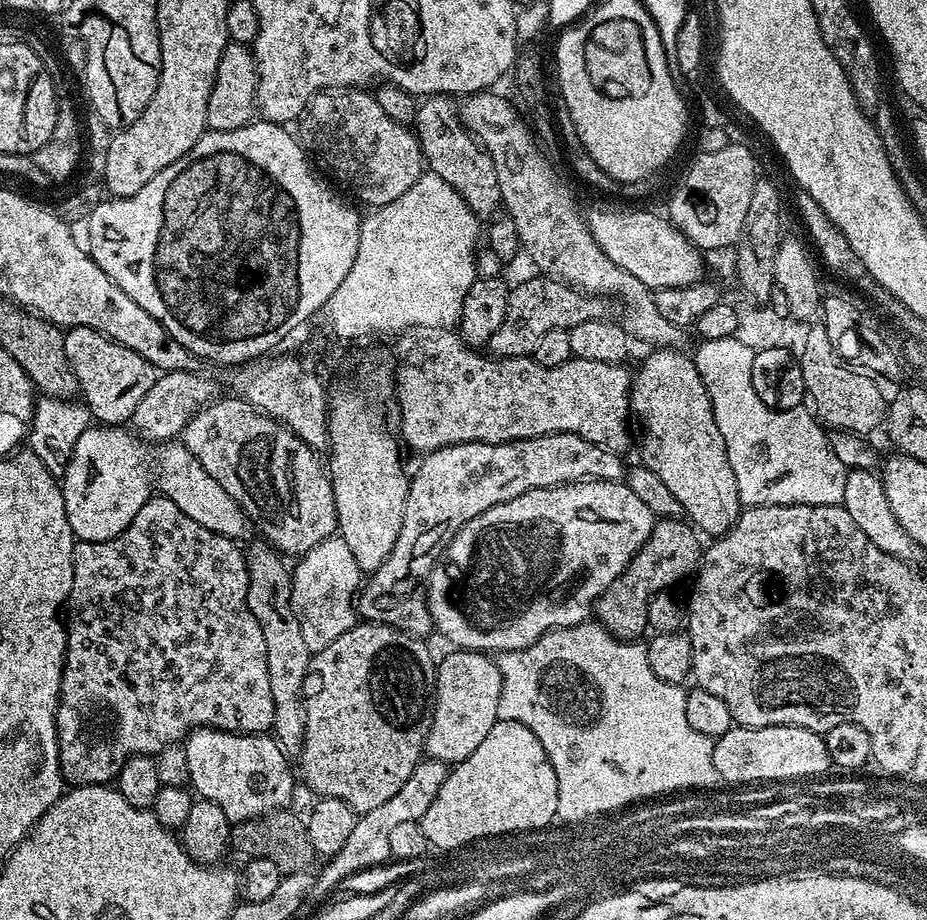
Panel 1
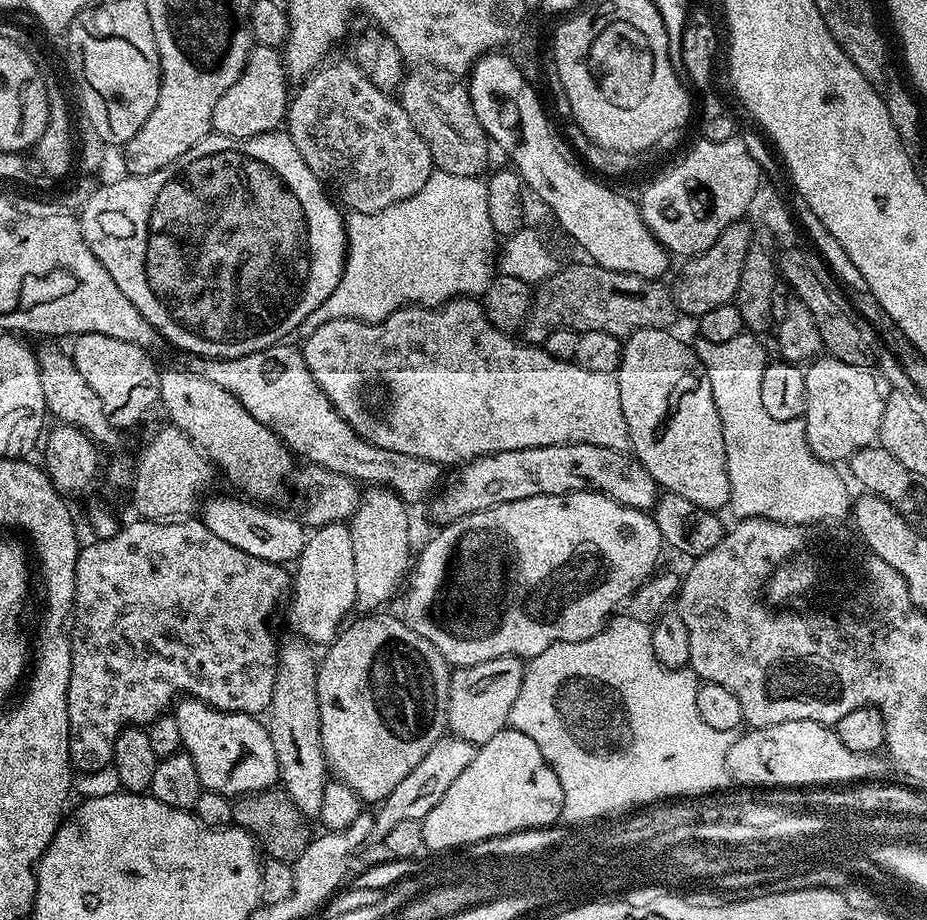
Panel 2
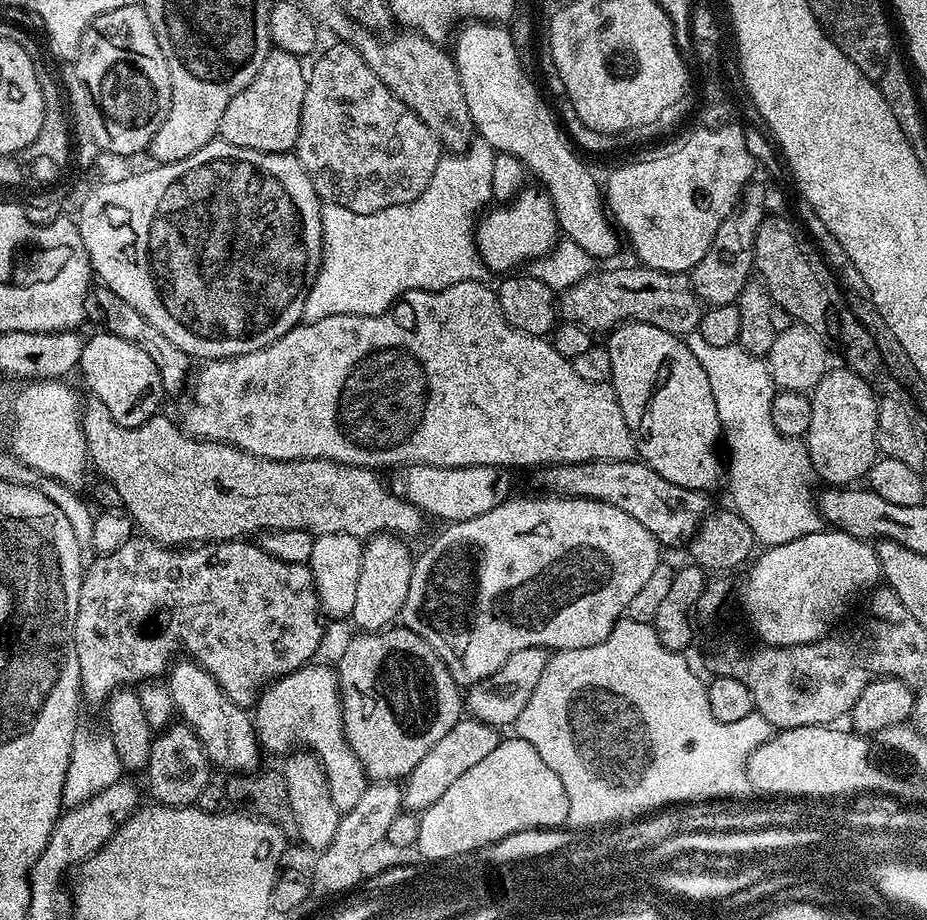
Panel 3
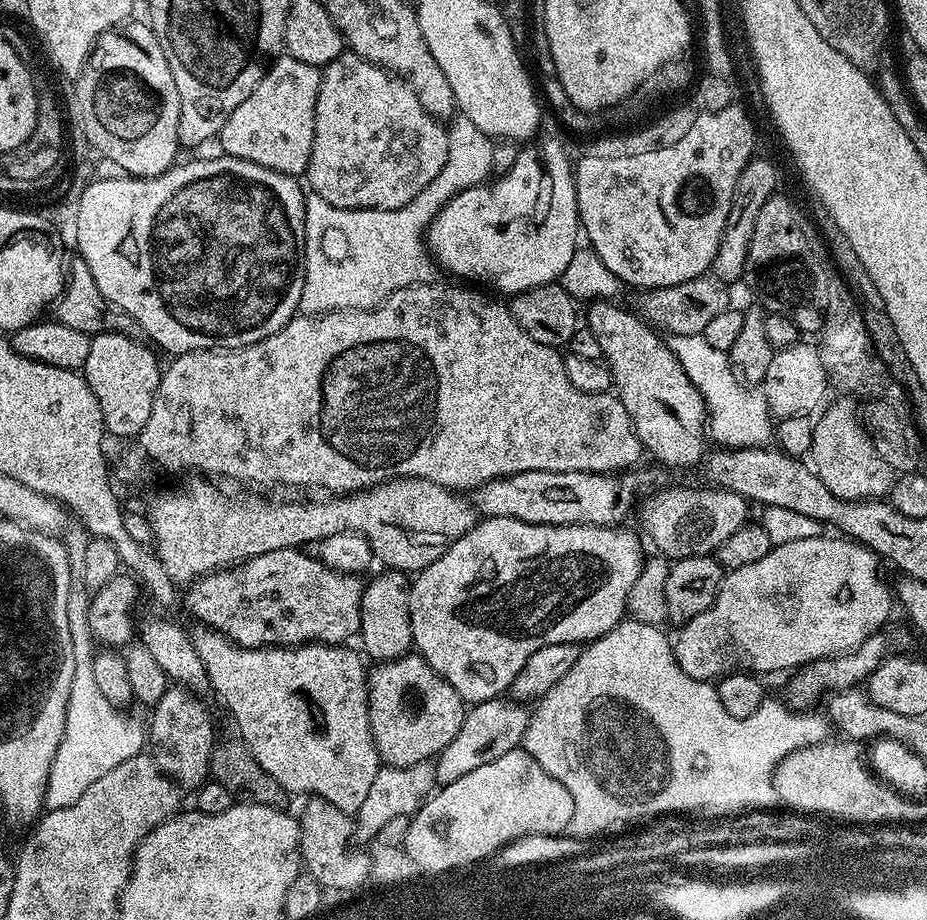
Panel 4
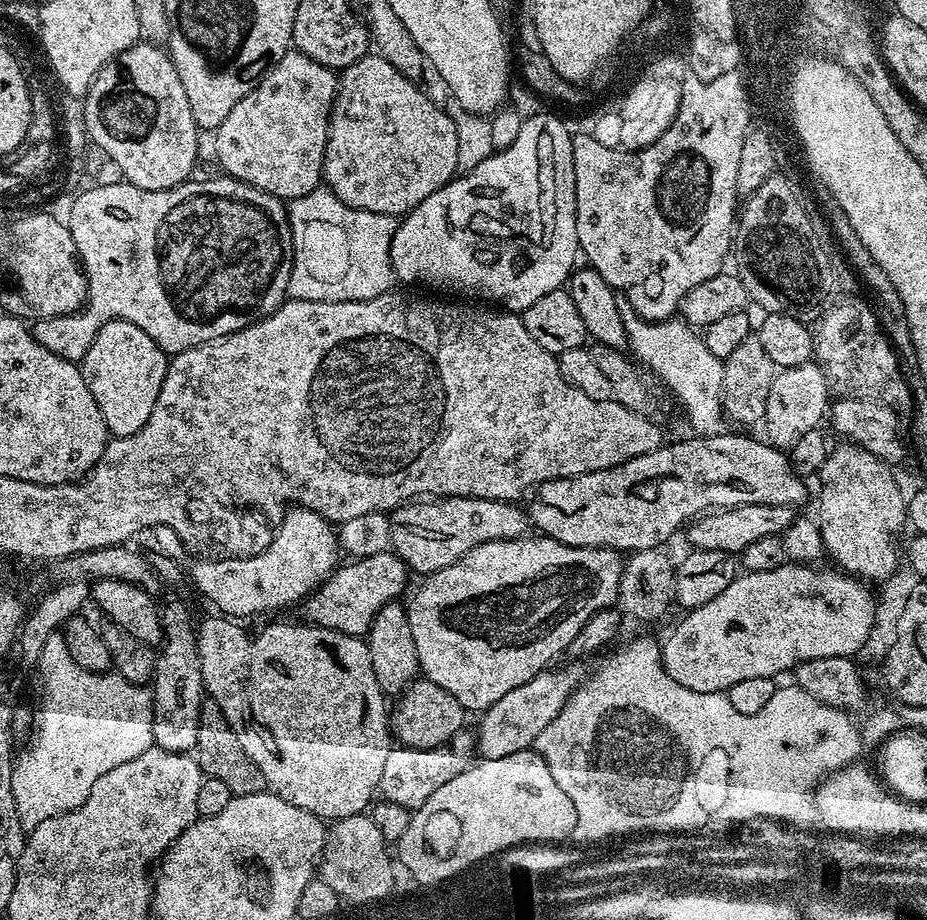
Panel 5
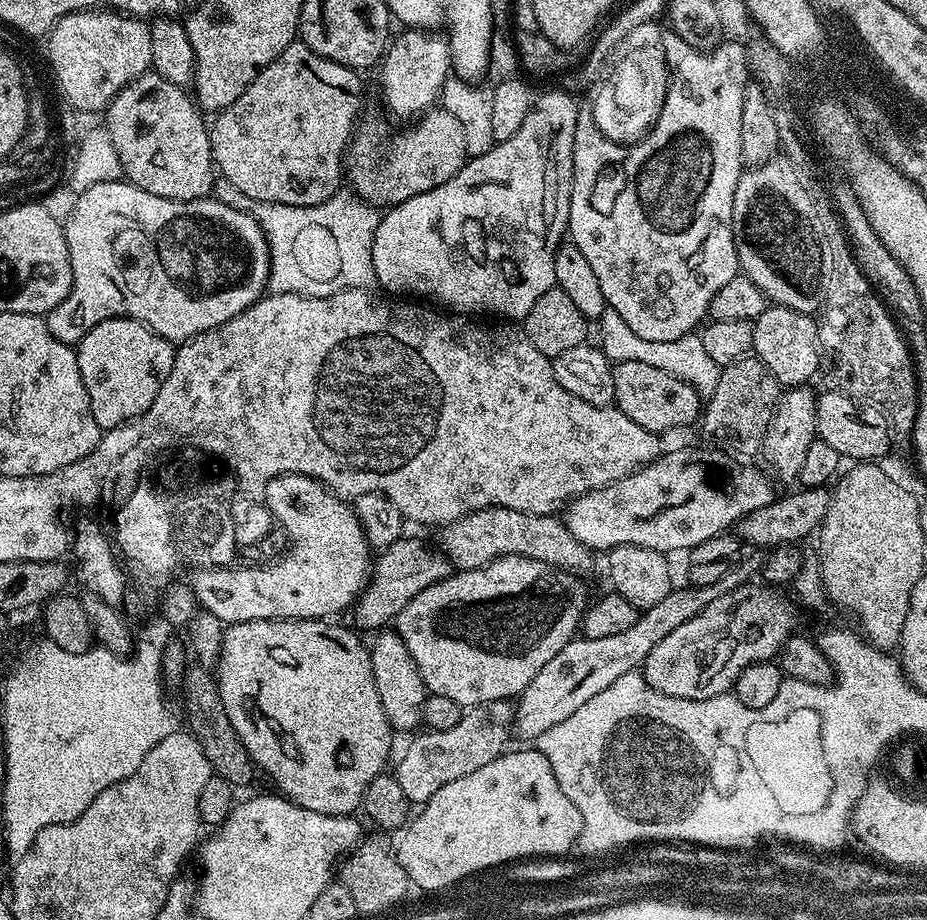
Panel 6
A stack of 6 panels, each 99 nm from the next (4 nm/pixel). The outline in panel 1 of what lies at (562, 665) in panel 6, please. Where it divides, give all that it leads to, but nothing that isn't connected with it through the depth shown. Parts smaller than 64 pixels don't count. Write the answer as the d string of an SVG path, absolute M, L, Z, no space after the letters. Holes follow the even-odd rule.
M421 759L414 774L410 774L410 778L406 778L402 790L398 790L398 794L394 794L394 798L382 802L382 806L378 806L374 810L357 815L354 831L342 846L342 850L338 850L338 854L330 857L325 863L328 865L320 873L315 873L310 893L311 899L323 901L325 898L331 897L341 887L343 880L350 875L388 864L392 860L390 833L402 822L420 821L423 818L426 810L430 810L430 802L434 802L434 798L438 798L438 790L442 790L442 782L446 782L449 771L449 765L443 764L441 760Z

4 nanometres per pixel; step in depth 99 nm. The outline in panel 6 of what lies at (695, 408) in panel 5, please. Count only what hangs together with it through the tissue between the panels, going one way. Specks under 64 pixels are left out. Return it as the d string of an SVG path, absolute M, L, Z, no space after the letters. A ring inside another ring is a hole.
M611 310L605 311L600 317L598 327L600 327L601 340L599 343L609 360L647 362L649 366L658 366L658 370L666 370L666 374L674 374L682 378L690 386L694 386L694 390L702 398L709 398L714 394L722 368L714 362L714 358L710 358L710 354L706 354L706 350L702 350L699 335L689 334L674 342L646 342L646 338L638 338L638 334L634 334L634 330L630 330L630 326L622 322L620 315Z

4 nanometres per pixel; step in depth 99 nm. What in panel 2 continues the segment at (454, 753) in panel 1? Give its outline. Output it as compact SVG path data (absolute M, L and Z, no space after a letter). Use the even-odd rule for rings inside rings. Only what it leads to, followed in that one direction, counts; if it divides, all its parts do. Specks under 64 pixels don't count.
M503 656L486 662L478 662L474 666L456 668L448 677L448 728L451 735L479 746L490 742L494 734L509 727L508 715L514 706L514 700L518 698L523 677L524 664L518 656Z

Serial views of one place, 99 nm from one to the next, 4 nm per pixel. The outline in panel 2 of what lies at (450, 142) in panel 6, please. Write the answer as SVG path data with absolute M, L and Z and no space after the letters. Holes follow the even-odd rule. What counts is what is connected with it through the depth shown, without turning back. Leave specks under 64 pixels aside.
M355 59L334 60L321 64L297 92L295 89L288 101L286 131L294 146L298 146L298 154L306 158L306 166L314 170L321 184L345 209L348 207L349 213L374 214L418 194L426 186L426 178L434 171L430 146L414 130L414 122L406 118L406 110L389 93L374 86Z

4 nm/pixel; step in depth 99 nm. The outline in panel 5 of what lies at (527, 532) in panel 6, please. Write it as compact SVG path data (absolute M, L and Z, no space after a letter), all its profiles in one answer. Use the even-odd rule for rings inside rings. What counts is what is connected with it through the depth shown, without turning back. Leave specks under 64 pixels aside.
M445 496L401 504L390 519L393 523L391 551L413 573L423 574L454 566L458 558L470 554L474 546L482 546L482 542L513 540L530 528L527 511L519 503L473 496Z

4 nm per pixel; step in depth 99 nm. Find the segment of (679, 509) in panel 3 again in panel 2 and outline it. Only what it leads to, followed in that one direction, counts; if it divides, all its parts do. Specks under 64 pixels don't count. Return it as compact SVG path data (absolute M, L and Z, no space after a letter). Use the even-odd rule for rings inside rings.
M586 442L491 452L488 456L480 456L477 460L467 461L457 472L460 473L449 484L447 481L443 485L442 491L435 497L437 500L432 512L440 519L440 522L460 520L463 516L469 516L475 512L522 498L565 496L571 492L597 492L612 500L617 500L620 504L645 510L655 509L658 499L656 479L652 477L650 470L646 470L646 466L642 466L642 462L632 455L631 451L619 452L618 450L610 450L606 446L590 446Z

